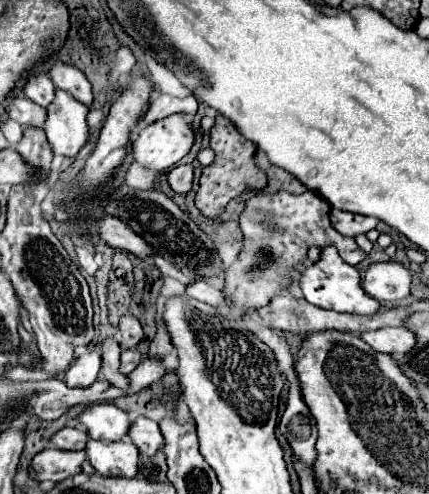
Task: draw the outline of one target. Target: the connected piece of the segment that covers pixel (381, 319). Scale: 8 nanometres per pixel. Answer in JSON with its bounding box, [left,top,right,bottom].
[258,293,410,333]

